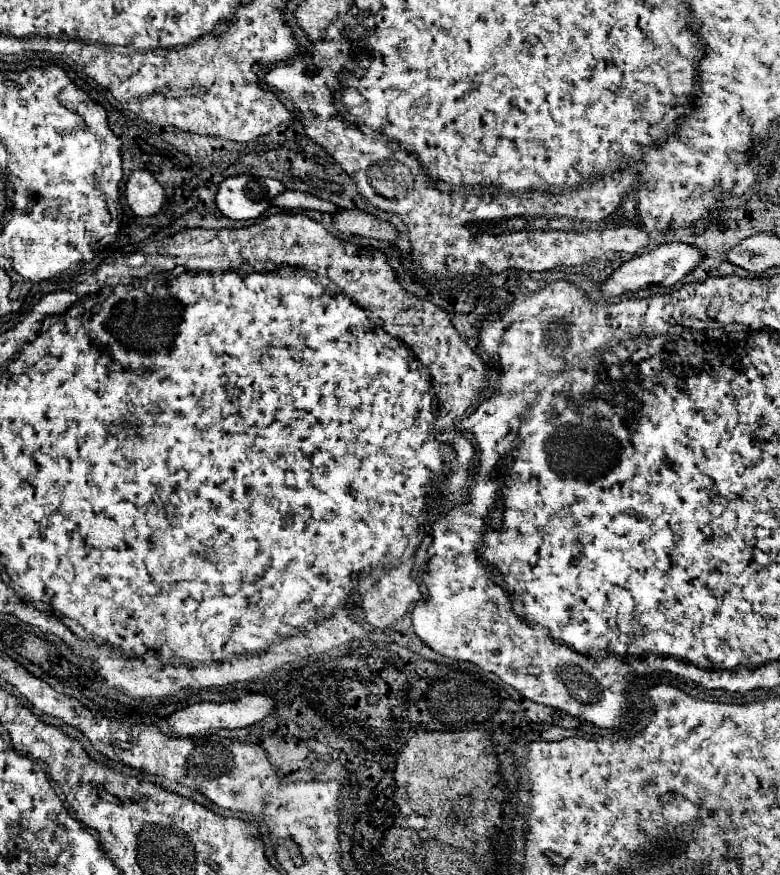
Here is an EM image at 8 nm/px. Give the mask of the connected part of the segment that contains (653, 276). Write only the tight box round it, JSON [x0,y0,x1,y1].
[600,243,702,297]

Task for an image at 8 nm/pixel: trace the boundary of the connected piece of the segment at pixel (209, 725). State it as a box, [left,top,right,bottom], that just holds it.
[166,695,276,737]

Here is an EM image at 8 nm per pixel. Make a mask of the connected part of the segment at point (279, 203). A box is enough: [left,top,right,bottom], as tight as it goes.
[272,189,336,213]

